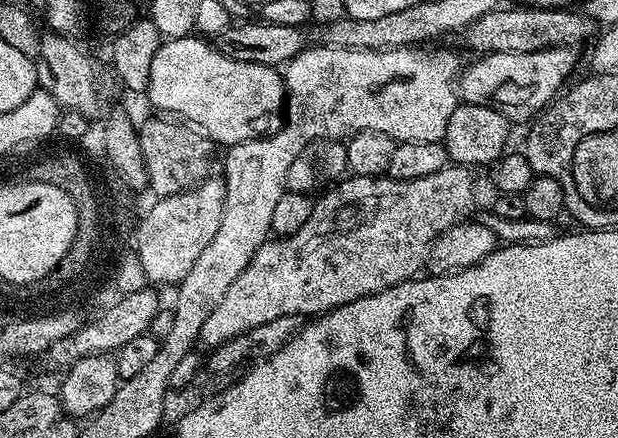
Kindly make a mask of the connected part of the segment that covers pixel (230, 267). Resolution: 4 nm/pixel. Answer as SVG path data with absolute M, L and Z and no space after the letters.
M308 46L297 53L285 64L281 75L285 89L285 119L278 132L266 138L247 140L244 144L232 144L226 149L227 157L223 160L221 179L225 186L225 206L221 214L221 226L217 226L217 234L213 234L213 242L205 246L201 258L189 270L186 279L178 281L174 289L173 322L171 331L162 337L156 357L149 366L142 367L133 378L122 381L116 394L133 396L137 386L155 386L161 390L163 376L173 374L177 370L177 362L189 354L199 340L201 326L205 326L205 318L213 314L213 306L225 298L225 290L237 282L237 274L249 266L253 254L262 244L267 243L272 235L273 209L281 202L284 192L288 191L286 175L293 160L315 140L339 140L350 138L359 132L376 132L393 138L396 142L440 142L445 134L445 126L449 126L449 114L461 103L457 91L457 81L461 75L461 63L451 52L443 48L435 48L430 52L427 46L410 48L390 48L389 50L349 50L348 48L332 48Z

